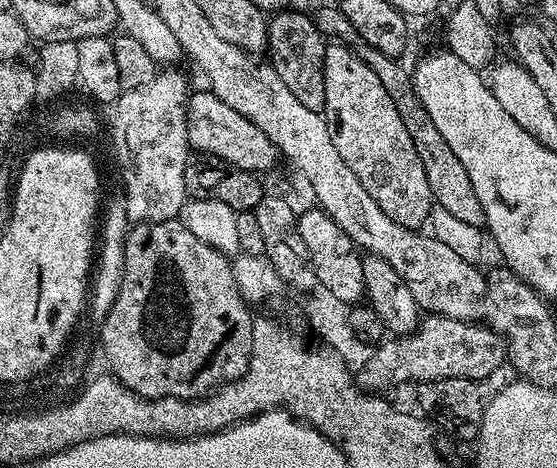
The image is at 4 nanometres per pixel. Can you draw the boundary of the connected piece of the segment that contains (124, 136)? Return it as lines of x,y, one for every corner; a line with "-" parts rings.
167,68
164,72
156,73
154,80
144,86
138,86
132,90
124,89
123,93
119,95
119,99
113,103
113,110
115,110
115,130
113,136
118,141
119,156
117,162
123,165
123,178
127,194
127,214
128,220
131,224
138,224
141,222
169,222
178,219
183,213
184,206
189,201
187,192
187,185
185,184
185,172
187,171
187,164
189,161
189,147
187,145
187,99
189,97
189,89
187,90
187,78
181,71
175,70
179,68

